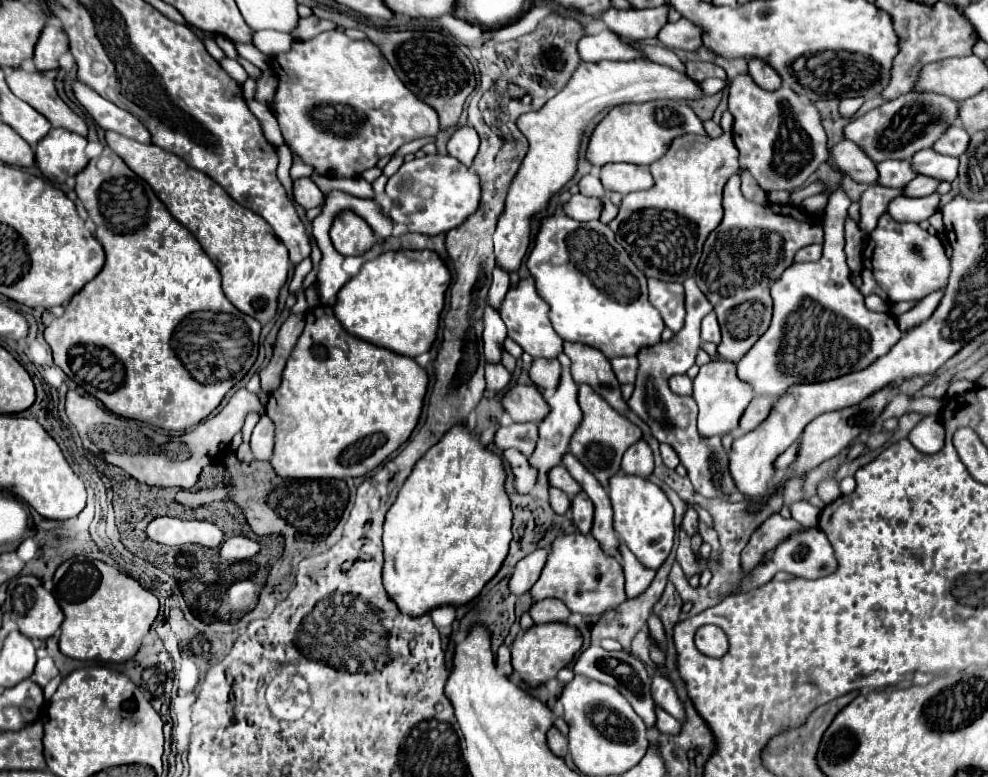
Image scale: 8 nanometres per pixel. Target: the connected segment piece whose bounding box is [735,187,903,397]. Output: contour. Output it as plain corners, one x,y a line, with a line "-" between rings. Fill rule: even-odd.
843,187
829,195
823,219
823,257
817,263
793,263
771,287
771,325
745,357
735,363
739,379
747,381
757,395
779,397
793,385
829,381
861,371
883,357
903,335
897,319
889,313
869,311
859,289
851,283
851,271
843,253
843,225
849,205
851,199

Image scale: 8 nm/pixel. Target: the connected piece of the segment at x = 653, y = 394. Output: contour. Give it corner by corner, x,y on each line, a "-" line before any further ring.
687,279
683,287
685,287
685,309
687,309
685,325
669,341
661,340
651,347
639,349
637,381
635,381
635,391
629,399
629,407
649,425
653,437
659,443
669,443
677,451
697,493
707,497
725,497
735,487
729,475
727,451
723,449
721,439
701,439
697,435
697,403
693,401
693,397
683,397
673,393
667,383
671,375
687,373
687,369
695,365
695,357
701,347
699,325
701,325
701,319
713,311
713,305
701,293
695,279

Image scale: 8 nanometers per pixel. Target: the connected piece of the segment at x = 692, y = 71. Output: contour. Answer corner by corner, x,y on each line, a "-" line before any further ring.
687,61
685,67
687,67
687,75
689,75
691,79
697,79
699,83
701,83
703,79
707,79
707,77
727,79
725,71
723,71
719,65
699,65
699,63
695,63
695,61

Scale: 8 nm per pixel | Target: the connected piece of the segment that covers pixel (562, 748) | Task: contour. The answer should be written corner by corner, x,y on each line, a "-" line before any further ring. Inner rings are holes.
551,727
547,731
547,745
557,757
567,755
567,739
565,739
565,735
561,735
561,731
557,727

